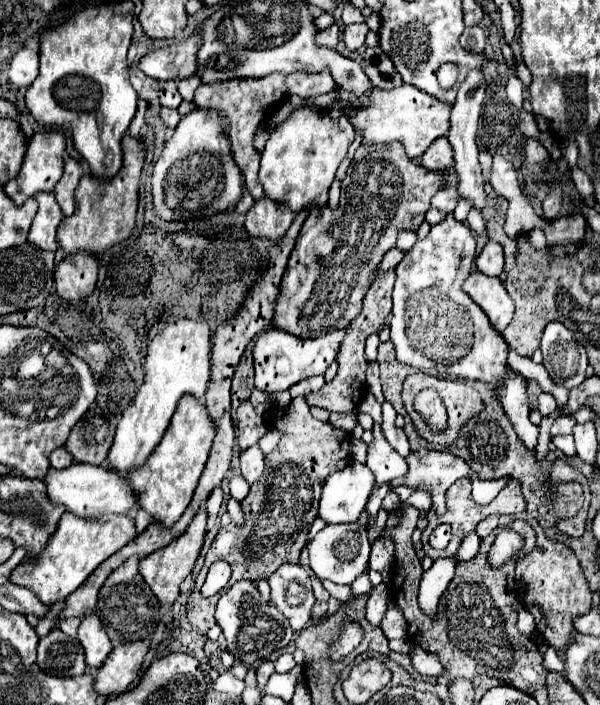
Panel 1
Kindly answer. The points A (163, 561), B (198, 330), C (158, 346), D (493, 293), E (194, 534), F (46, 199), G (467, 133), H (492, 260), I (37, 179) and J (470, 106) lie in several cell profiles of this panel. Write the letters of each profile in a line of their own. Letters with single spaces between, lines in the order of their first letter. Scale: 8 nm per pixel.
A E
B C
D
F
G J
H
I

